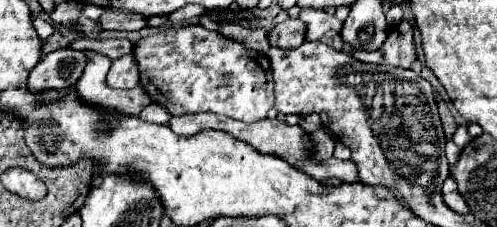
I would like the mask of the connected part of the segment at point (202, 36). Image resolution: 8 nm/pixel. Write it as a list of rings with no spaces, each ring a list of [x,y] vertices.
[[[199,24],[165,28],[157,34],[141,38],[133,48],[133,56],[137,62],[143,90],[171,116],[179,116],[185,112],[215,112],[243,122],[257,122],[267,118],[273,108],[273,76],[263,64],[267,62],[267,56],[257,50],[249,50],[219,32],[209,32]]]

